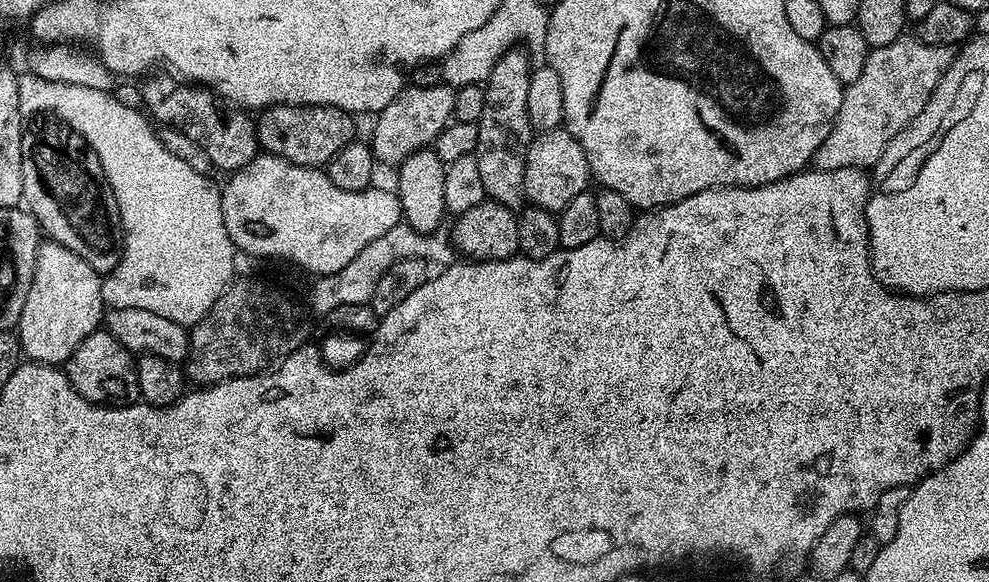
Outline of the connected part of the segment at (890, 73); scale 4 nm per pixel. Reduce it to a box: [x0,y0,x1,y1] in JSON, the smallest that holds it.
[812,38,952,171]

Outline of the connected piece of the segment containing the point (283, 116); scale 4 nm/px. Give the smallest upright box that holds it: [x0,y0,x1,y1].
[255,104,356,168]

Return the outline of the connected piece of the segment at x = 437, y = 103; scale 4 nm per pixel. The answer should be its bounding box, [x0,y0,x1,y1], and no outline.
[370,83,455,166]

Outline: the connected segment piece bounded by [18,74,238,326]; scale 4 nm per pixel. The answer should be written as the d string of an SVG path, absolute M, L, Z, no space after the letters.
M33 74L21 75L18 79L18 98L20 99L20 111L24 114L36 112L39 108L46 108L53 112L53 117L59 118L68 127L73 128L82 138L86 138L88 145L98 154L98 162L102 162L102 170L108 179L110 190L114 194L114 202L118 202L120 211L120 228L124 231L124 249L120 251L120 261L118 266L114 266L112 272L107 273L102 280L102 298L108 308L137 308L138 310L150 310L162 318L170 318L170 322L178 322L185 326L195 326L196 323L205 316L218 302L218 298L228 289L229 284L234 279L232 271L236 268L236 256L238 249L232 244L230 234L226 234L226 222L222 218L222 202L220 201L221 189L216 188L208 181L205 174L192 170L182 159L176 158L174 154L166 150L166 146L160 141L157 129L150 123L149 117L145 115L139 107L131 108L128 104L123 104L111 91L103 92L94 90L89 86L68 84L66 81L48 81L46 78Z

